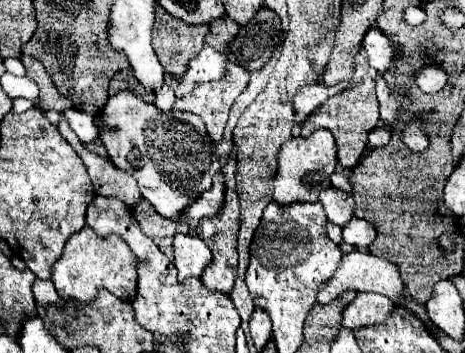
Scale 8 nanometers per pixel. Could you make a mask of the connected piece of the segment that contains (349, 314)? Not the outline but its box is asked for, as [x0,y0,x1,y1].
[342,293,394,331]

